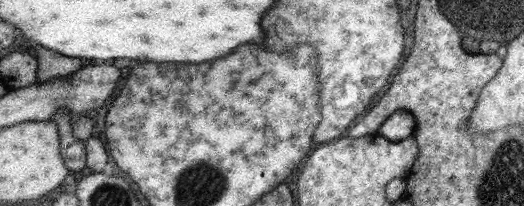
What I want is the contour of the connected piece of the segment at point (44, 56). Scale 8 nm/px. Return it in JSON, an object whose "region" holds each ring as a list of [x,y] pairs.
{"region":[[[33,44],[32,50],[35,50],[34,58],[38,64],[37,76],[40,83],[50,82],[54,78],[66,78],[68,74],[81,70],[80,64],[84,64],[80,59],[66,58],[38,44]]]}

